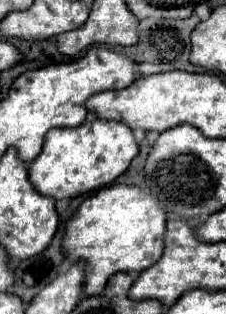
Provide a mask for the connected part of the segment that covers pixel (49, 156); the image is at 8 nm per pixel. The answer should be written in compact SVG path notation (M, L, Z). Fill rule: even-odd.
M92 119L74 129L52 129L46 133L42 153L30 163L28 177L40 195L72 199L110 185L128 169L136 155L138 143L128 125L118 121Z

